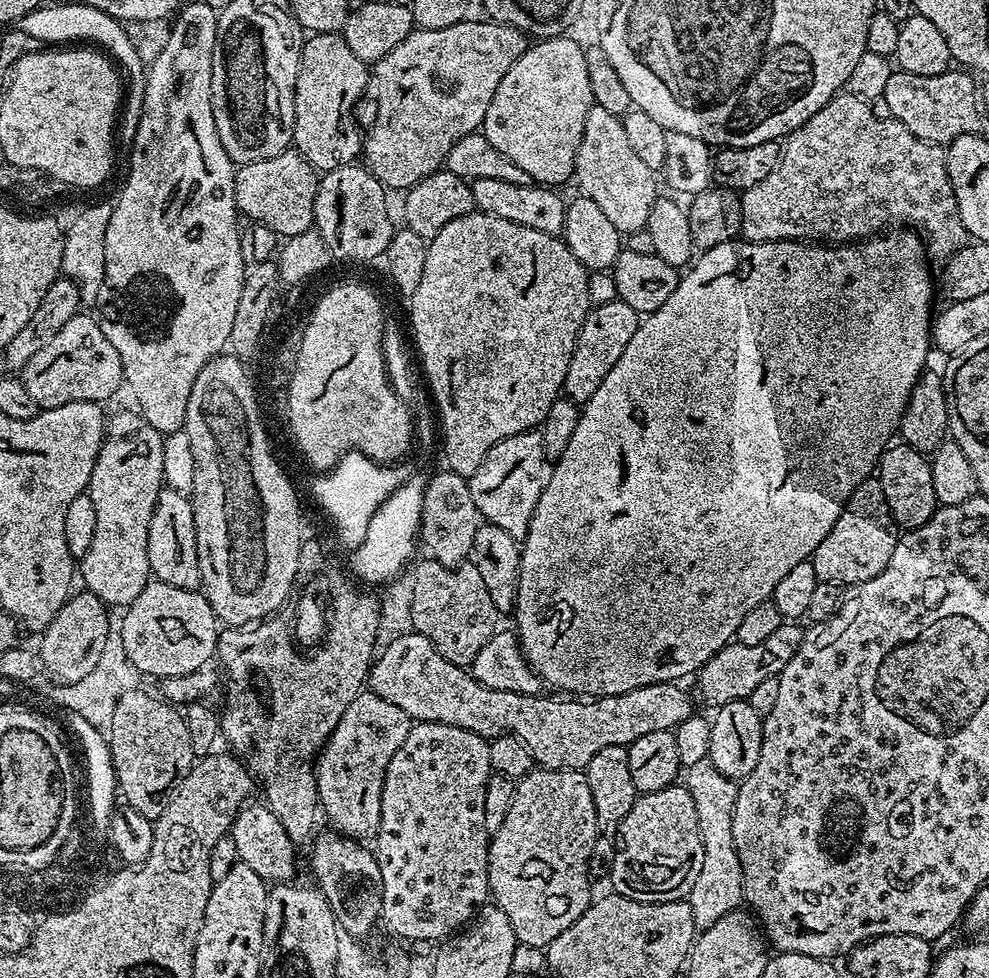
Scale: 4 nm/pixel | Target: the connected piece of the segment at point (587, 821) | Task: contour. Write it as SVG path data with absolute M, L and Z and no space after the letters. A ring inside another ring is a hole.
M536 766L531 772L515 781L515 788L516 793L513 795L513 802L510 803L510 810L506 814L505 821L502 822L502 826L499 826L497 832L490 836L488 842L488 891L491 903L500 907L510 920L517 944L547 949L548 944L554 942L554 938L558 938L558 934L562 934L562 930L566 930L566 926L570 926L574 922L578 922L578 918L582 918L582 914L594 899L592 884L588 881L588 863L592 860L592 851L596 848L596 832L598 833L594 798L590 794L588 777L580 770L557 770Z

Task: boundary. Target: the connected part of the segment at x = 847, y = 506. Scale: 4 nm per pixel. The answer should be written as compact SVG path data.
M879 478L864 480L844 503L838 522L834 522L834 530L830 530L830 534L818 542L818 550L814 550L811 562L817 581L851 586L882 574L886 562L890 562L890 554L894 554L897 539L898 525L890 514L882 482Z

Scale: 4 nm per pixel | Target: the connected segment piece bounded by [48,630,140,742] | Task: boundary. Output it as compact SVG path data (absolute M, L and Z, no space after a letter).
M112 630L109 631L105 649L102 650L102 657L98 660L96 670L88 674L85 680L79 679L76 683L51 685L48 702L51 705L67 707L81 714L98 730L103 740L109 742L113 735L114 709L117 706L117 700L122 694L135 687L136 679L139 679L139 676L140 674L125 654L120 632Z

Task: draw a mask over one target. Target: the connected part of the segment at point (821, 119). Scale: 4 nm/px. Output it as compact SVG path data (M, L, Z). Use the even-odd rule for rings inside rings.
M844 90L832 97L818 114L814 114L802 126L798 126L793 132L783 137L780 149L780 161L774 170L770 170L767 178L757 182L755 186L743 189L740 192L742 202L742 226L740 236L746 240L758 242L770 242L771 240L798 240L801 242L831 242L833 245L845 242L856 242L861 238L871 238L881 230L889 226L907 226L915 230L926 241L926 252L929 257L941 256L947 258L952 256L965 244L969 243L970 237L966 226L962 226L962 218L958 214L958 202L954 198L954 190L950 186L950 178L946 174L946 162L944 161L945 149L939 144L930 144L928 141L910 134L902 122L893 119L878 118L871 110L869 101L857 96L855 93Z

